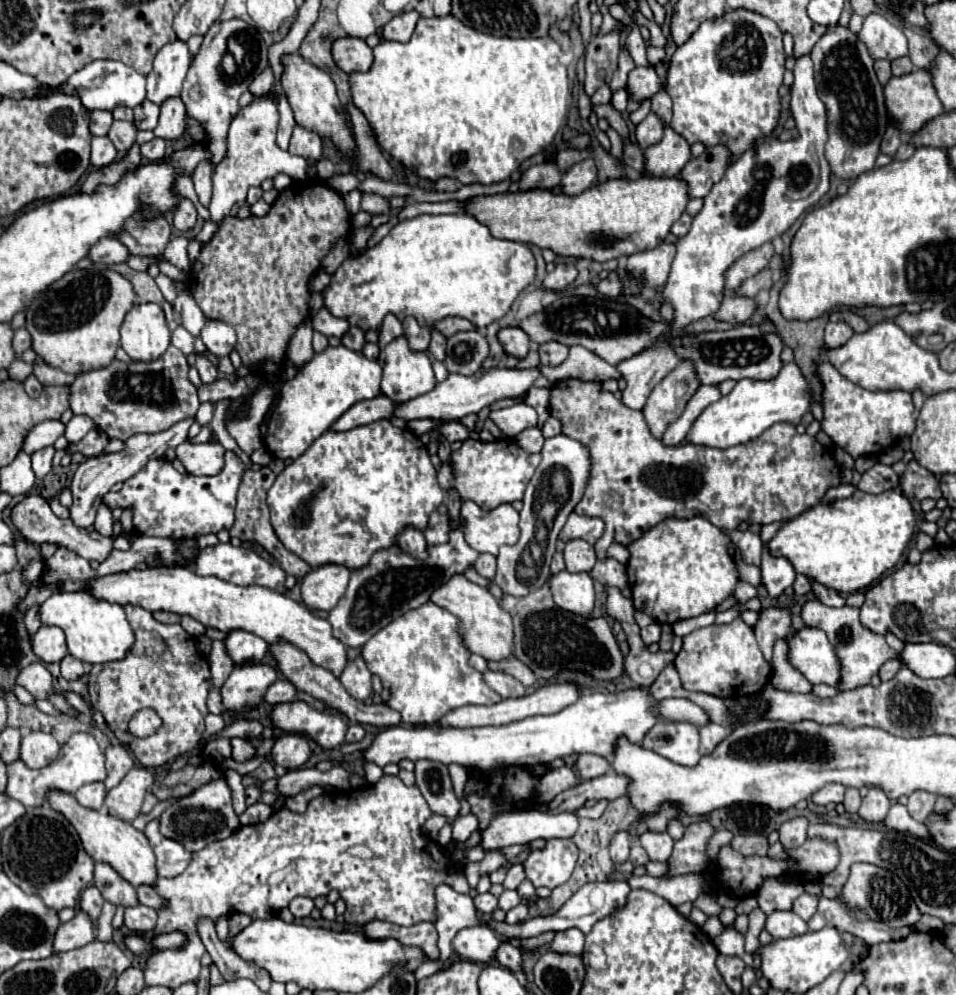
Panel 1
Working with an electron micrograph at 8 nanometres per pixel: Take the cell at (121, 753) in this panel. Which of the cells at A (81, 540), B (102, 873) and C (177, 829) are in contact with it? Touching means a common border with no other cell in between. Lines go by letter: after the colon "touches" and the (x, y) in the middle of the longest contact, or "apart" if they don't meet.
A: apart
B: apart
C: apart

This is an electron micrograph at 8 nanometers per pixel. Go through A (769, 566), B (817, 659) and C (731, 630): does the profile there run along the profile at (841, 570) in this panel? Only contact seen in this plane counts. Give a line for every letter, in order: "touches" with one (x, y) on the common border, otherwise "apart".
A: touches (783, 556)
B: apart
C: apart

